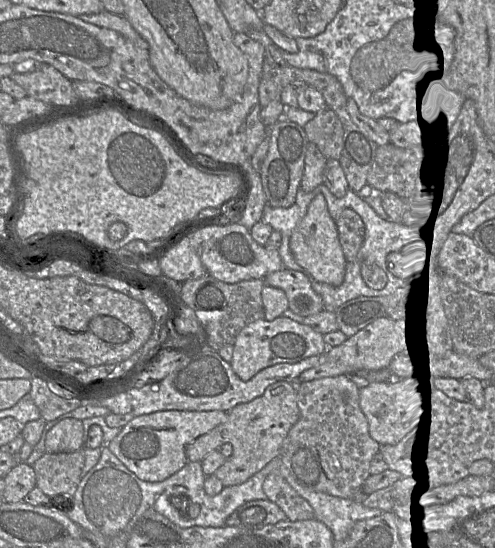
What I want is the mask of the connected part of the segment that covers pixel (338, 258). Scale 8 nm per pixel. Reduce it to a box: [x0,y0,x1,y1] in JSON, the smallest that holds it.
[289,194,347,287]

